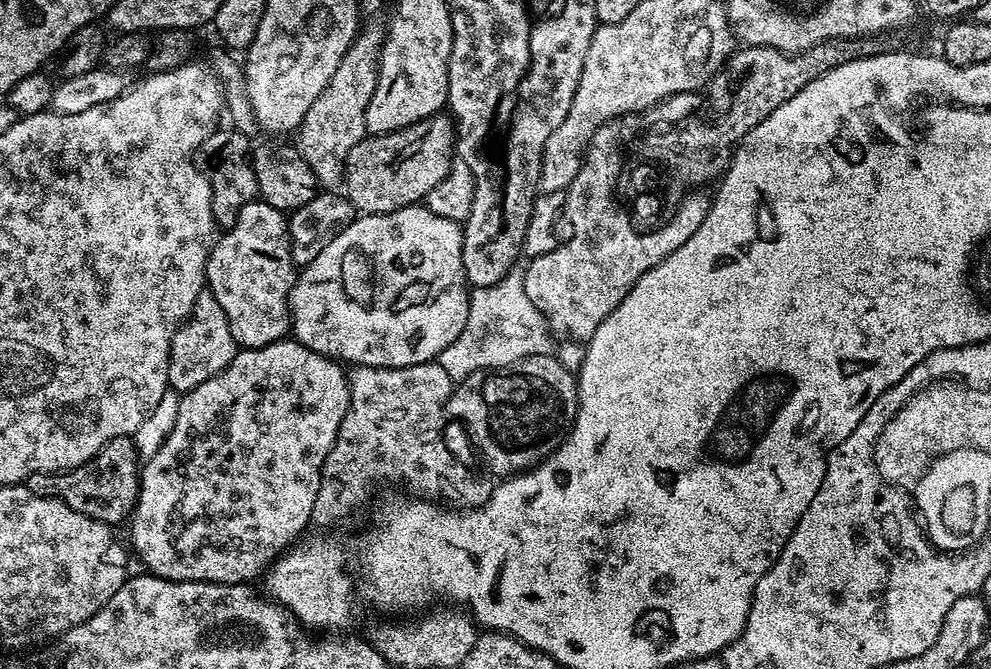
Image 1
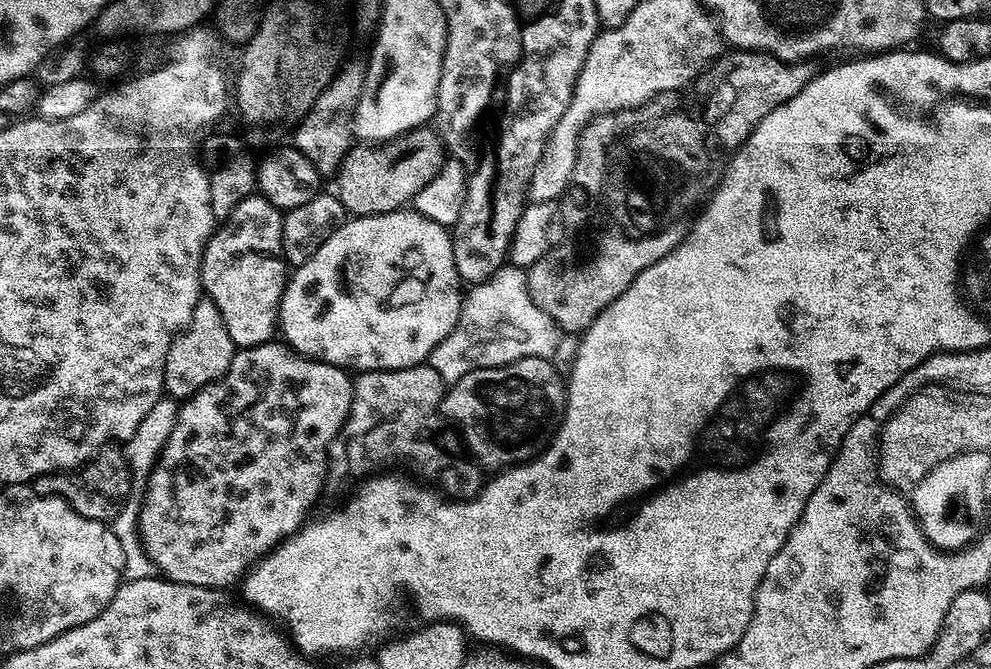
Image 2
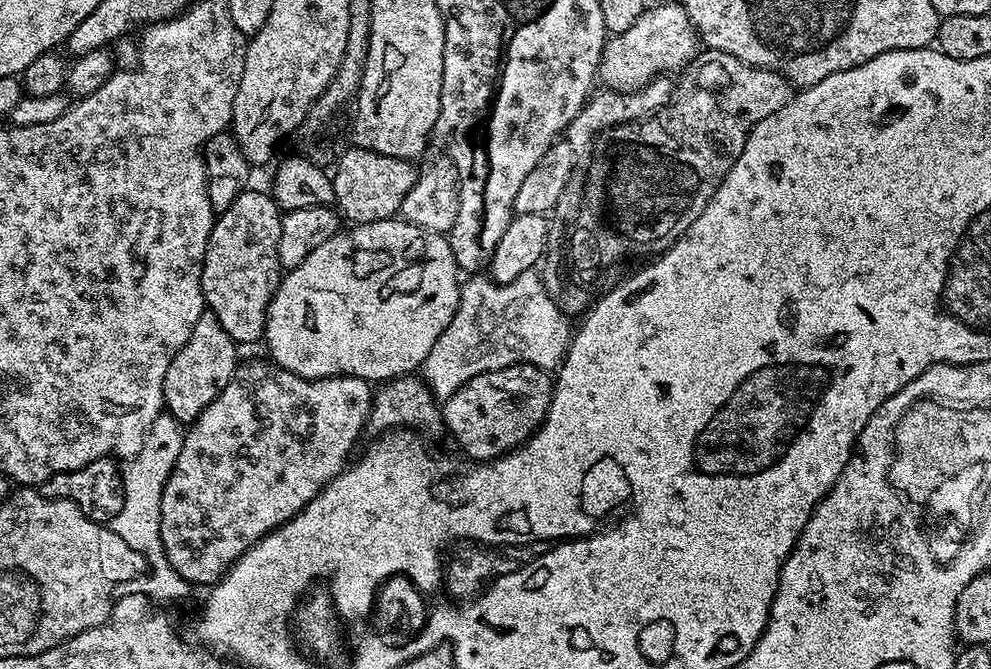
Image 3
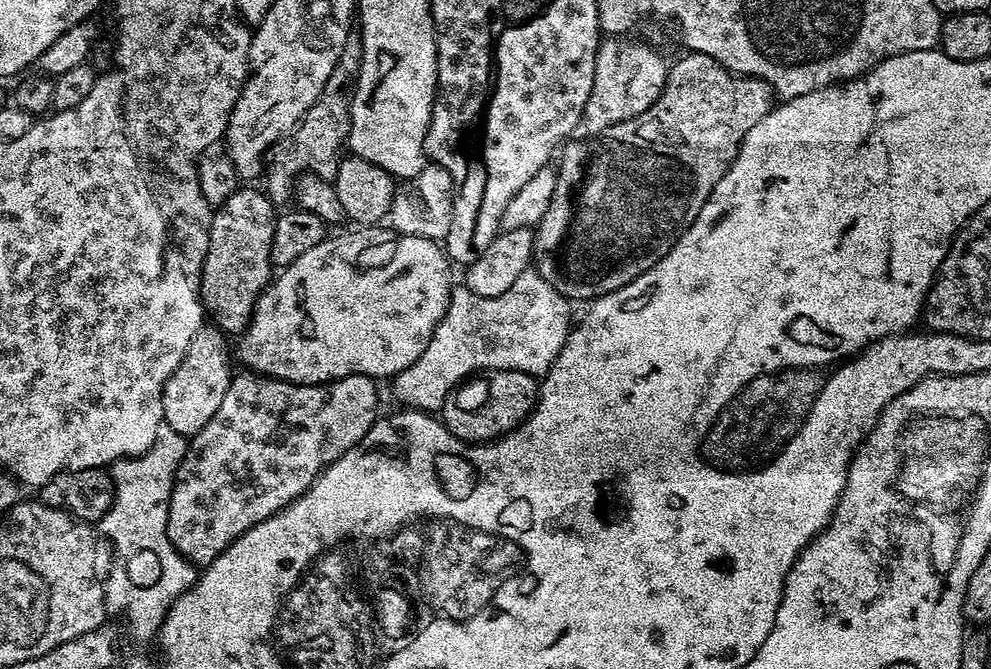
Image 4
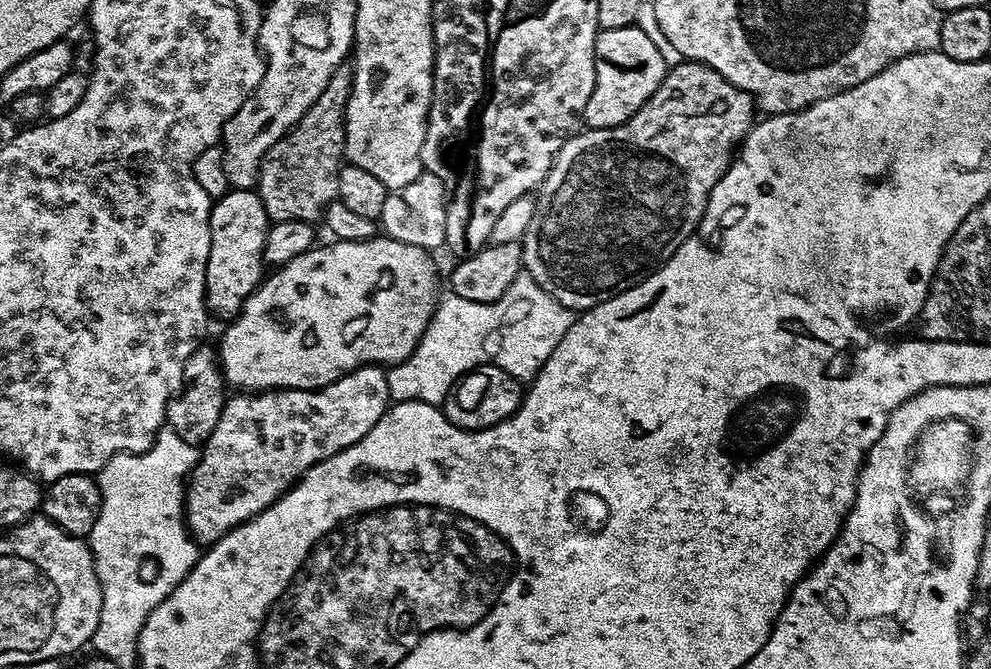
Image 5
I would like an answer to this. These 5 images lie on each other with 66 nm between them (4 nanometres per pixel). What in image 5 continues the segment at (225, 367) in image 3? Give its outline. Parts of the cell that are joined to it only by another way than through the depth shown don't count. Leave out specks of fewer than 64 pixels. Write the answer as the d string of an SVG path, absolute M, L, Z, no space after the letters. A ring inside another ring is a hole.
M208 342L201 343L186 362L182 387L168 401L167 427L172 428L178 438L197 446L203 445L210 434L214 434L214 426L218 426L225 399L226 385L217 349L213 345L211 348Z

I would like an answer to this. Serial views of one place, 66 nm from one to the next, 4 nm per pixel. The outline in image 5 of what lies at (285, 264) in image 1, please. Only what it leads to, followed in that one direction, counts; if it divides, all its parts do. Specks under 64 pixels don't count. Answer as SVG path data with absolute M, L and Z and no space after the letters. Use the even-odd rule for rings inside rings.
M232 188L226 195L213 203L210 214L210 258L206 262L206 286L204 301L208 303L208 311L223 322L231 322L239 316L242 306L250 298L254 289L259 288L266 276L264 263L264 243L270 227L266 214L266 206L262 206L259 191L247 188Z

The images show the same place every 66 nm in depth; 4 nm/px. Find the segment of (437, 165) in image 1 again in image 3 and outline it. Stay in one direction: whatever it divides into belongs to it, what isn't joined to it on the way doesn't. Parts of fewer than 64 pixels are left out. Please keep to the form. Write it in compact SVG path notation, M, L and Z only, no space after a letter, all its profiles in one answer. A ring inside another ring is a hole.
M349 146L341 154L336 172L331 173L335 207L341 217L352 226L393 219L400 211L402 198L406 198L406 194L410 194L410 186L414 186L418 175L416 166L410 160Z

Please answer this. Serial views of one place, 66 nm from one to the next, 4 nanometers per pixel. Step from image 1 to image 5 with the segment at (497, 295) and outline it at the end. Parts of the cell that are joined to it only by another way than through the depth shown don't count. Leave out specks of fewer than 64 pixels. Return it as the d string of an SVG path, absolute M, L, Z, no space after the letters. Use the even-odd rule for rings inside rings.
M527 274L514 278L514 282L510 282L510 290L506 290L506 294L502 294L502 298L494 302L470 302L470 298L441 295L436 311L432 313L430 322L410 358L387 369L388 395L396 402L417 400L440 406L460 377L483 364L493 364L506 370L506 374L518 381L530 382L542 370L546 358L554 354L554 346L558 346L558 342L566 338L566 330L570 330L573 319L571 308L562 306L558 298L546 294L546 290L542 290L542 286L538 286L538 282L534 282L534 278Z

